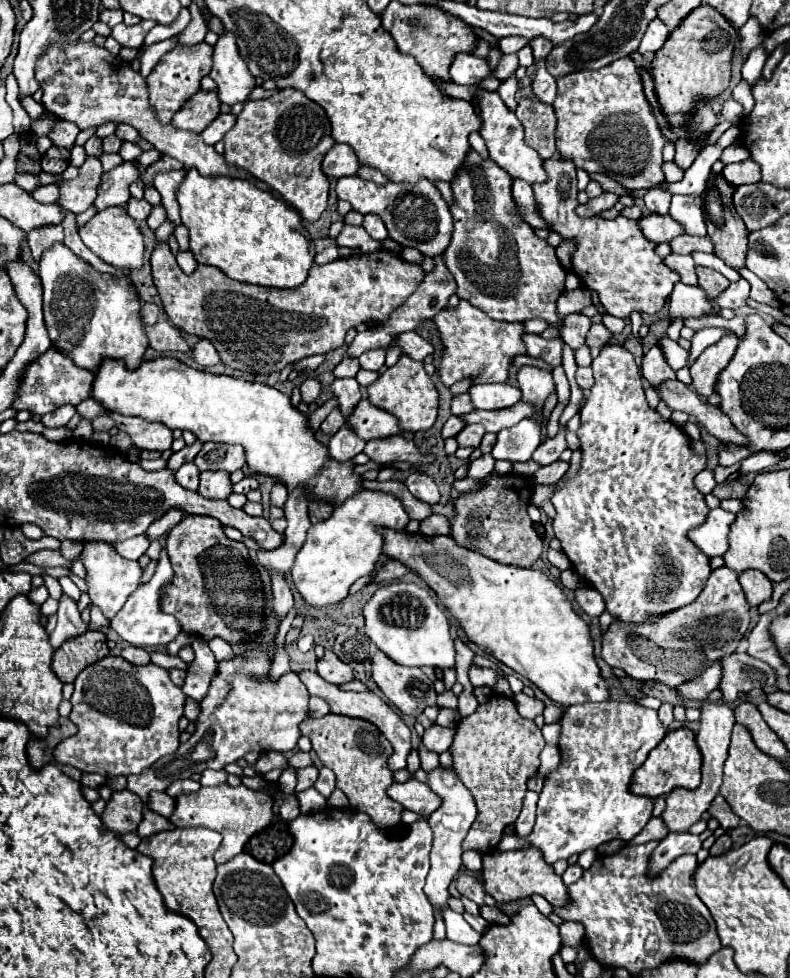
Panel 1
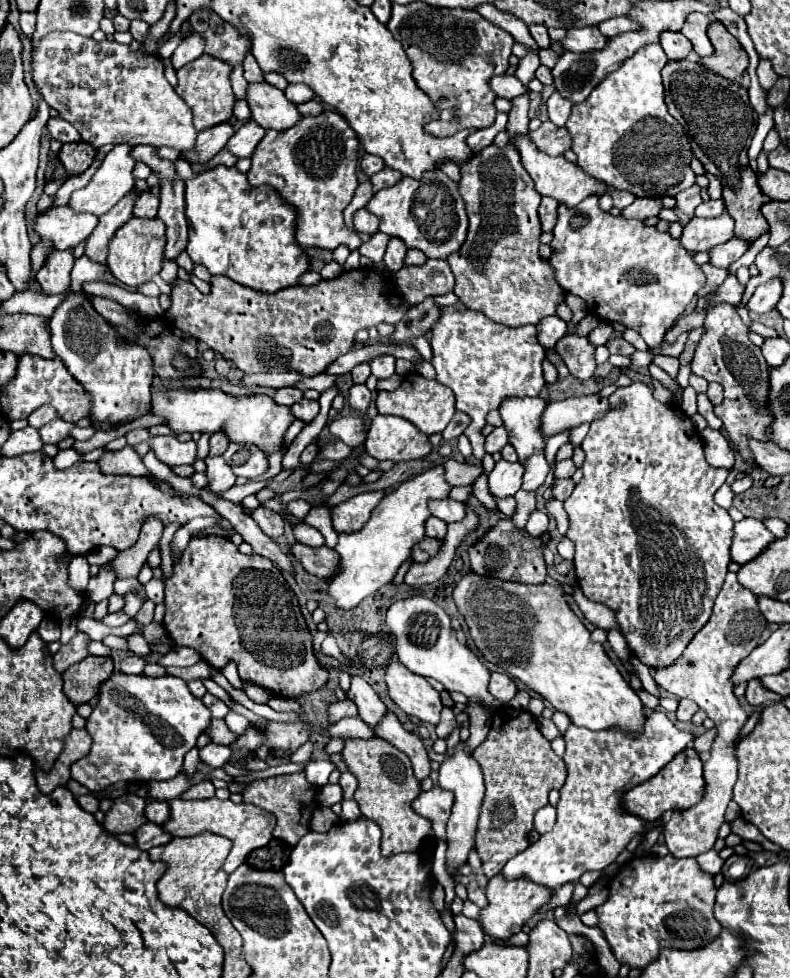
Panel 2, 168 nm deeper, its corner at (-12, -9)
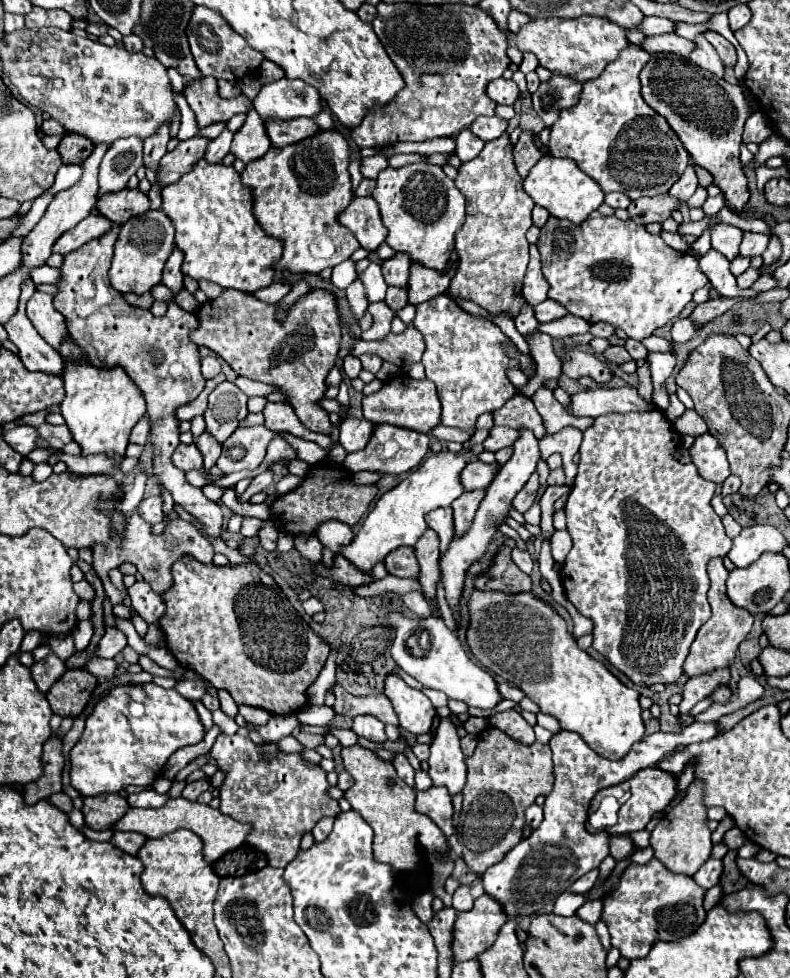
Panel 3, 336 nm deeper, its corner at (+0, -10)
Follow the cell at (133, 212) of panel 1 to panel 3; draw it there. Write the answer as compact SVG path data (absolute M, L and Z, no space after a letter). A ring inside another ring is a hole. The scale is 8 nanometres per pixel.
M122 189L118 193L98 197L96 207L106 219L122 225L128 219L146 213L150 209L150 199L140 189Z

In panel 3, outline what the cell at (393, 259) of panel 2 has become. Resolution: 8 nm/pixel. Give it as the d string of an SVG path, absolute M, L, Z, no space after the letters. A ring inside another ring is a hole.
M396 253L394 257L382 261L382 275L388 285L408 285L408 267L410 257Z

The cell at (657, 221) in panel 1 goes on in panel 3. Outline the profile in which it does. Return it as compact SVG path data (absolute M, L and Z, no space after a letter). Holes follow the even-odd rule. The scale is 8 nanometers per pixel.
M710 225L710 243L712 249L720 251L728 259L738 257L738 243L742 239L742 231L732 225Z

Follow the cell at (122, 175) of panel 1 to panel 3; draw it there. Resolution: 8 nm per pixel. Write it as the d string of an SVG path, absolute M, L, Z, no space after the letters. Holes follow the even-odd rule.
M112 223L110 231L106 231L98 239L90 239L78 251L72 251L64 257L64 265L60 267L60 293L56 295L56 309L66 317L68 331L72 339L82 347L82 351L92 359L98 367L114 367L122 365L130 379L140 387L148 415L152 419L152 437L154 443L154 475L156 479L172 493L174 501L180 503L186 511L198 517L208 535L220 537L222 533L222 511L216 503L208 501L198 487L192 487L184 479L184 471L176 469L170 461L170 455L178 441L178 421L174 419L174 411L190 403L204 389L206 379L200 373L198 347L190 341L188 333L198 325L196 315L180 309L176 303L168 305L164 317L154 317L146 309L132 307L124 301L122 293L114 291L108 281L108 269L112 259L114 239L118 235L120 225Z

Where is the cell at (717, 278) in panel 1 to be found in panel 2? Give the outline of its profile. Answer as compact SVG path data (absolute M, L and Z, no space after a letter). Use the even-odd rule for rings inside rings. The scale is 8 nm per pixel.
M718 304L708 310L706 316L706 334L702 336L694 360L692 374L702 376L708 382L718 382L724 388L724 400L720 406L714 406L714 414L724 422L724 430L728 432L730 442L740 452L742 460L748 464L756 464L750 454L748 440L764 440L770 436L770 410L766 410L766 394L770 388L768 374L770 366L762 358L762 350L748 340L748 328L740 320L736 308L732 304Z

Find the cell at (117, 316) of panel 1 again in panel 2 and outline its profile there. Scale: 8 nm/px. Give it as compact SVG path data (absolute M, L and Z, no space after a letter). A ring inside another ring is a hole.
M70 294L56 308L50 320L50 332L56 356L66 364L68 372L84 386L86 394L90 394L92 398L88 418L92 420L96 430L118 428L144 414L150 414L150 388L154 378L150 354L142 346L126 344L126 340L118 338L112 324L106 322L98 312L94 312L84 294ZM80 320L86 320L90 326L84 330L78 328L76 322Z

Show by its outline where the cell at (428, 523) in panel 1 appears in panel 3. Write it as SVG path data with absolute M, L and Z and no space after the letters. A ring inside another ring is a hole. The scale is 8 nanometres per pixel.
M398 547L398 549L394 549L384 559L384 565L386 565L388 573L396 575L396 577L418 577L418 573L420 573L418 559L414 555L414 547Z

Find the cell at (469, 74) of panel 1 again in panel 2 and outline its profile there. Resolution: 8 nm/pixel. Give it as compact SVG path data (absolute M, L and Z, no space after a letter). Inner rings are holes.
M508 74L494 76L490 80L490 86L500 98L506 98L506 100L514 100L514 98L518 98L518 96L522 96L526 92L524 84L516 76L508 76Z

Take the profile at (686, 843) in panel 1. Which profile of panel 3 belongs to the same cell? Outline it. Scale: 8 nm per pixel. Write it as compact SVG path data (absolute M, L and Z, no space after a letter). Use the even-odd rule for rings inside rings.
M710 857L710 859L694 873L694 881L696 881L700 887L710 889L710 887L714 887L714 885L718 883L720 873L722 873L722 861Z

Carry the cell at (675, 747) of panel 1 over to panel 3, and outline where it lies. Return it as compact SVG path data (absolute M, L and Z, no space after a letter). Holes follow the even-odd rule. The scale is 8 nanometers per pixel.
M660 767L642 769L642 771L638 771L638 775L626 779L626 781L622 781L622 783L618 783L618 785L614 785L614 787L602 789L602 791L592 799L592 805L590 805L590 807L596 809L596 807L600 805L600 801L602 801L602 797L604 797L604 795L614 795L616 789L622 791L622 793L624 793L624 791L630 791L632 797L622 805L622 809L620 809L620 813L618 813L618 823L608 829L608 833L612 833L612 835L632 833L632 831L644 829L646 823L654 817L654 813L662 813L662 811L670 805L670 801L678 795L678 779L676 779L676 775L672 775L672 773L668 773L668 771L660 769Z

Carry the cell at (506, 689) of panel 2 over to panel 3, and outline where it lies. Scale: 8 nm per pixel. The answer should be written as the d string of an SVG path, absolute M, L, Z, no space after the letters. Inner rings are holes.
M498 683L498 693L504 697L504 699L512 699L512 701L520 701L524 697L524 693L518 689L518 687L510 687L506 683Z

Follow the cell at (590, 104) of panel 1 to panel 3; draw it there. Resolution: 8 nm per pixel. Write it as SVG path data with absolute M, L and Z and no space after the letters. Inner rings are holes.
M628 45L622 55L606 65L602 75L594 81L586 81L580 93L580 101L574 107L562 109L558 121L552 125L550 133L550 155L554 157L568 157L576 161L576 165L590 175L604 193L620 191L630 199L638 197L656 197L664 195L682 175L682 171L692 163L688 151L682 147L676 133L670 129L668 121L658 115L640 95L640 71L650 61L650 53L642 51L640 45Z

